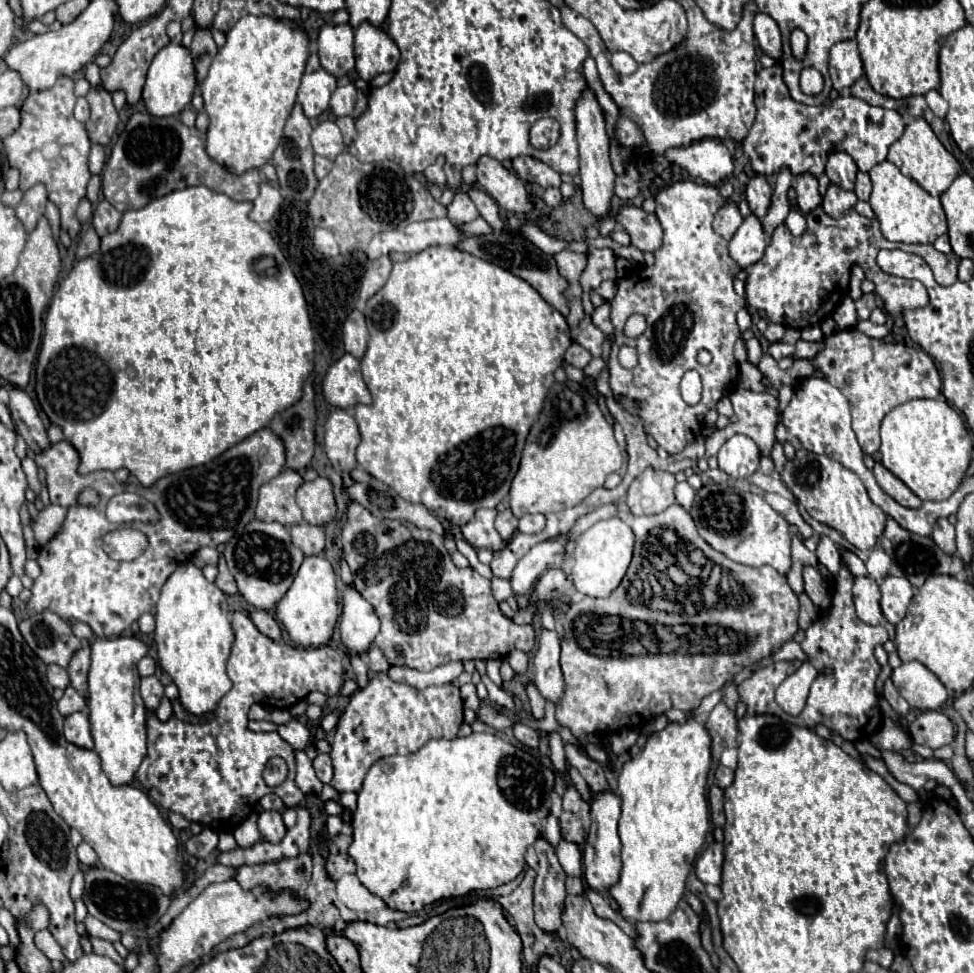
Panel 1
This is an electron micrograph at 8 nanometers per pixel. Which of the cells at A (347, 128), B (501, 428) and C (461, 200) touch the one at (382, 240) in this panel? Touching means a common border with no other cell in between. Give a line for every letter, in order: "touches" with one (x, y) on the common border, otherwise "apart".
A: apart
B: touches (431, 246)
C: touches (453, 221)

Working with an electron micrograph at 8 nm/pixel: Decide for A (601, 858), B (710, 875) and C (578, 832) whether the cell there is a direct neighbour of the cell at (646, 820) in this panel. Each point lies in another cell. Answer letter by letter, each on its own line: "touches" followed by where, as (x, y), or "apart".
A: touches (619, 839)
B: touches (696, 857)
C: apart

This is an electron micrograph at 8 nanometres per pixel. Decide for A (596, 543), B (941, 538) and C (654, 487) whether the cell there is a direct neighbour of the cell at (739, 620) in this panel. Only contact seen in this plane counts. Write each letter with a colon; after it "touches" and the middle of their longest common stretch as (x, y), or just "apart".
A: touches (603, 597)
B: apart
C: touches (663, 510)

